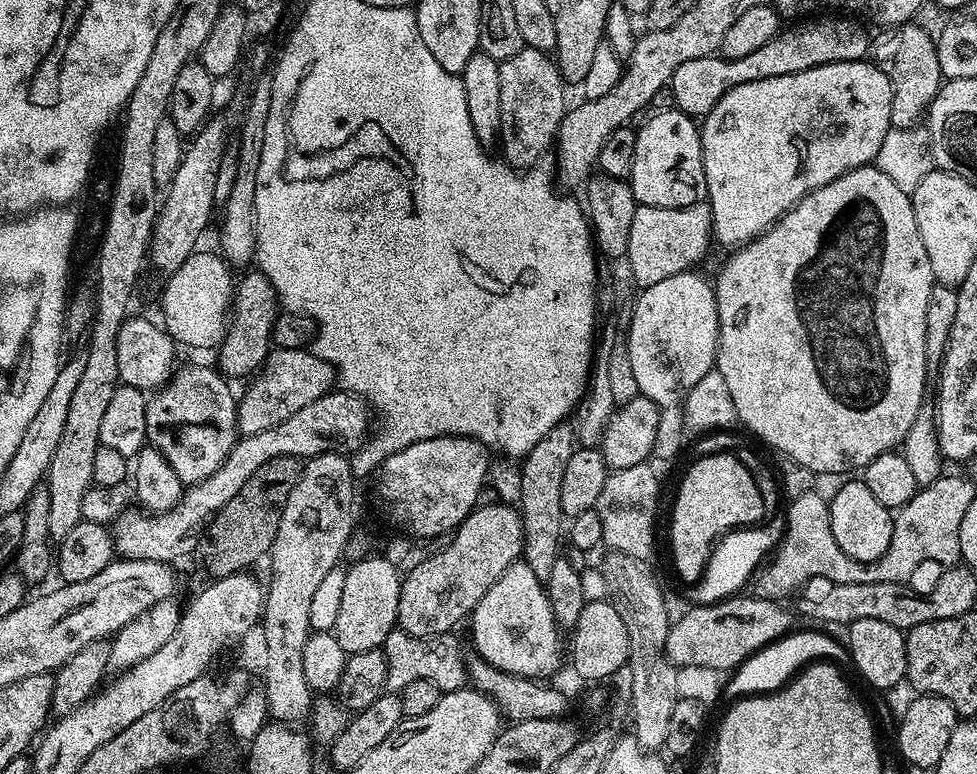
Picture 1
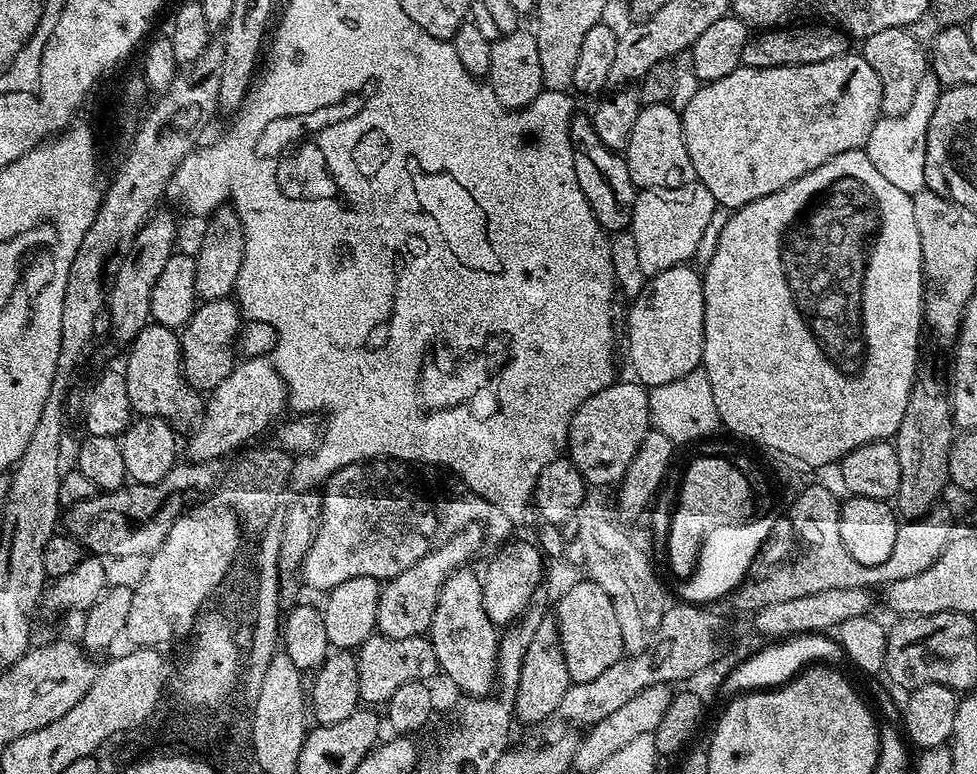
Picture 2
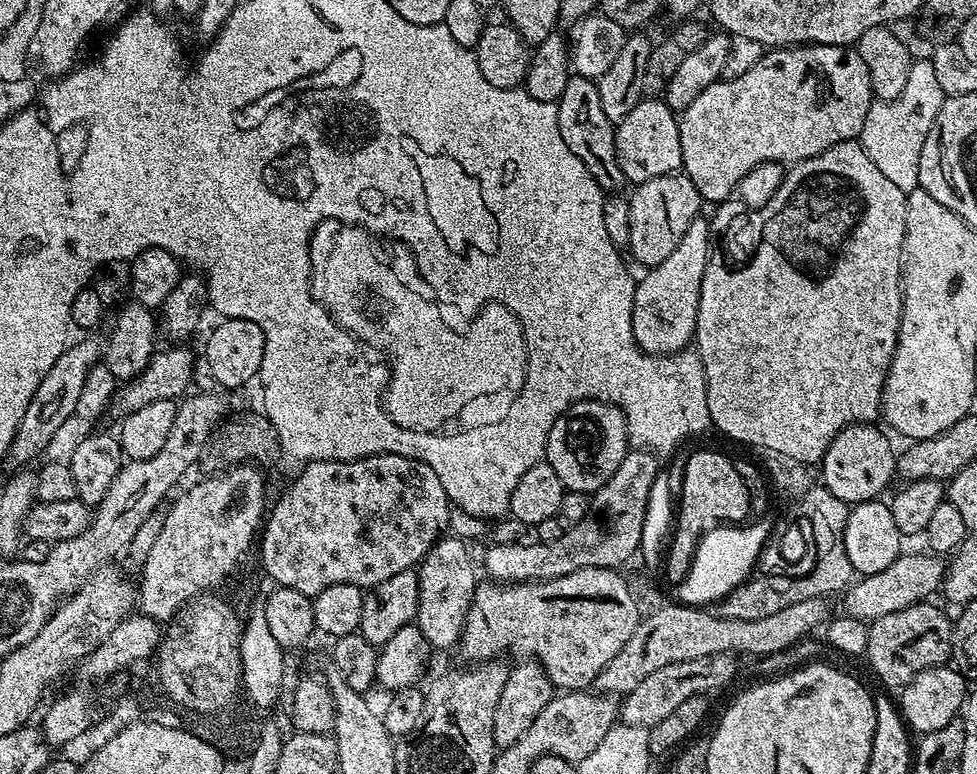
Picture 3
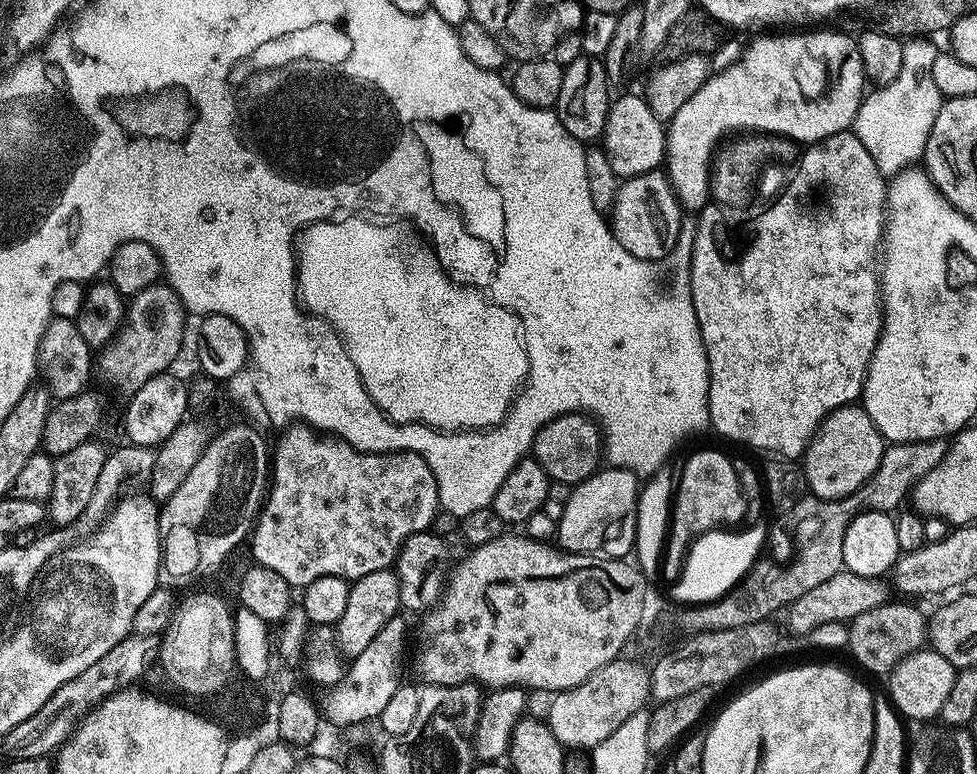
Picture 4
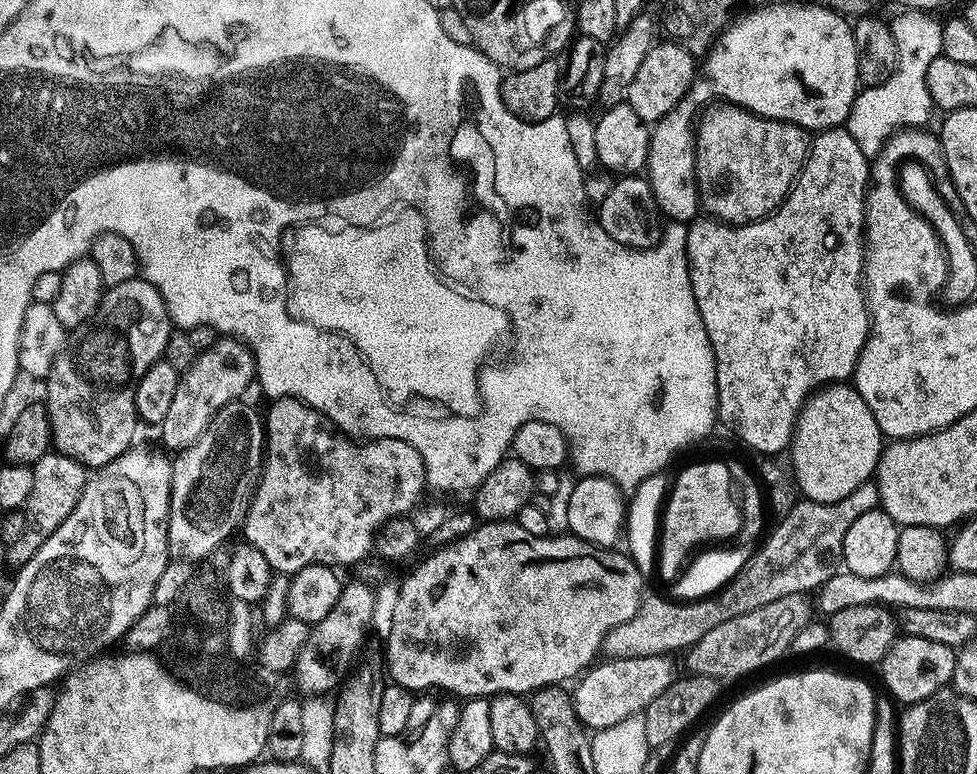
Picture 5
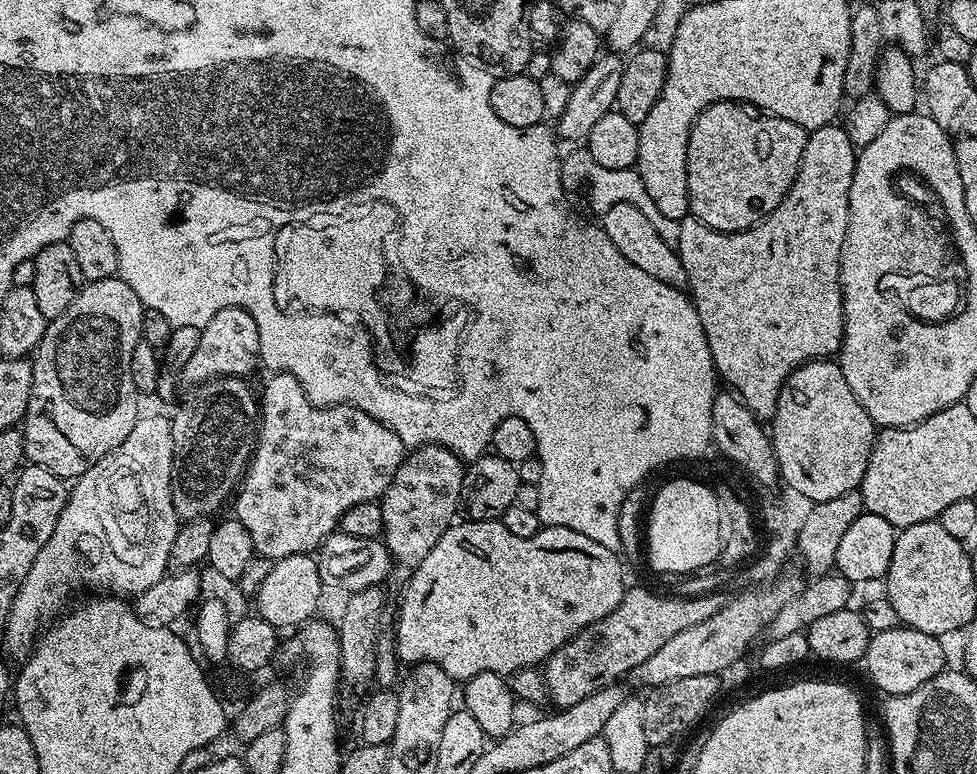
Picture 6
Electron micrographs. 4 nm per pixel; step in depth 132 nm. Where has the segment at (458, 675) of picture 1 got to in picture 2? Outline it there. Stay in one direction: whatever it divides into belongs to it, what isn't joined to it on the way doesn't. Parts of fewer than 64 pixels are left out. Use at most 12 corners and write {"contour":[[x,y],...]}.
{"contour":[[374,634],[354,652],[358,694],[387,705],[406,682],[431,681],[427,635]]}

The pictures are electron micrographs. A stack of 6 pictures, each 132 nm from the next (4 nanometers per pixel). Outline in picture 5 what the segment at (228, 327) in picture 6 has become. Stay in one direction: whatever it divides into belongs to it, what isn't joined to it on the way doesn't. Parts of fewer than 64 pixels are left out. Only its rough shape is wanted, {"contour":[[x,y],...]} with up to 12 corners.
{"contour":[[219,337],[181,373],[160,425],[188,448],[255,381],[247,344]]}

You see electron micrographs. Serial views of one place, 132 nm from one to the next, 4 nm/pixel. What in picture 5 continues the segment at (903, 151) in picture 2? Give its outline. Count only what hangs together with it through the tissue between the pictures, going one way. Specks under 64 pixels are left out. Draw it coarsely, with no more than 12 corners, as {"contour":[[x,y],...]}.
{"contour":[[900,10],[886,82],[864,88],[846,121],[875,158],[895,132],[934,112],[926,70],[942,50],[941,21]]}

